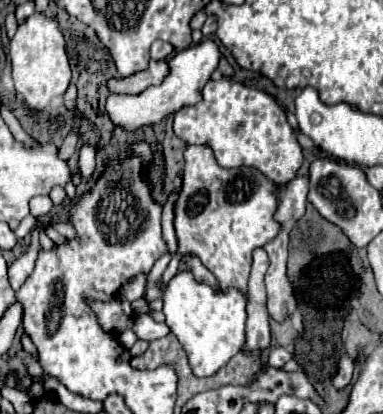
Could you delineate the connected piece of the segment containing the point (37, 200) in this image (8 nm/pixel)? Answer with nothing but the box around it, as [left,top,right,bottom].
[30,196,53,218]

